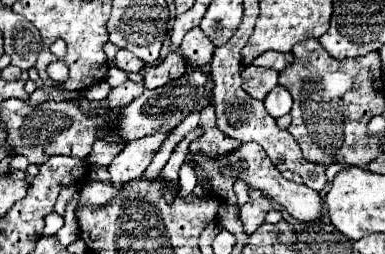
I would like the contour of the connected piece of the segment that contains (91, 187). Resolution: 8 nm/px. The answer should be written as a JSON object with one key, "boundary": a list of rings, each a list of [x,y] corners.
{"boundary":[[[91,180],[87,184],[83,184],[79,190],[81,190],[81,204],[79,204],[79,208],[85,206],[87,202],[95,204],[95,206],[103,206],[117,194],[115,186],[105,184],[105,182],[91,182]]]}

